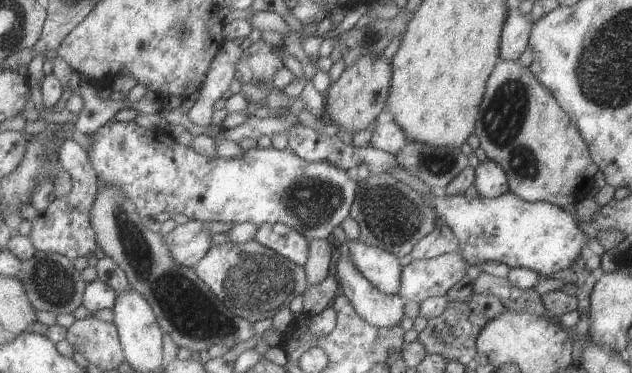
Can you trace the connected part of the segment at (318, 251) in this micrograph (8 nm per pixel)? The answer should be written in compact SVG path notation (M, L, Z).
M332 239L310 241L310 257L305 267L311 285L322 283L332 276L334 243Z

